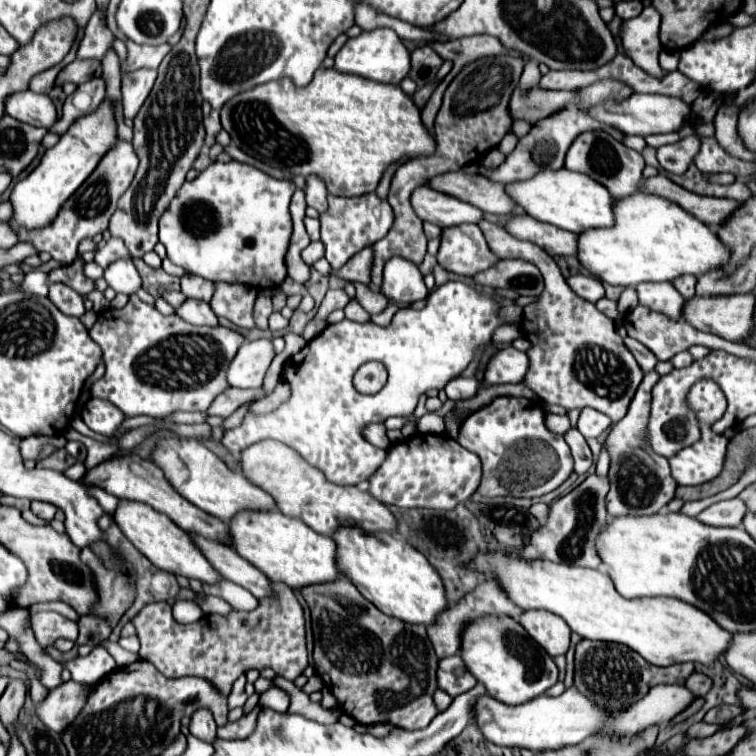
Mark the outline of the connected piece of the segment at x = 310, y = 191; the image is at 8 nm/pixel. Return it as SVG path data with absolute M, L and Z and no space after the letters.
M308 177L304 193L306 193L306 203L314 207L318 213L324 213L324 209L328 209L328 191L318 177Z

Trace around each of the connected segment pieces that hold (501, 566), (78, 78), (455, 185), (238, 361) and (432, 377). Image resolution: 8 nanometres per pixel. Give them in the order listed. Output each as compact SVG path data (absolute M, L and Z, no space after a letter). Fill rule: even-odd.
M480 553L474 563L468 563L468 569L480 569L480 573L486 573L498 581L502 591L508 595L508 599L518 605L522 611L530 609L546 609L558 617L562 617L568 627L578 633L584 639L596 639L596 641L614 641L624 643L630 649L638 651L648 663L668 667L684 661L692 663L704 663L710 665L716 657L720 657L732 643L732 633L722 629L710 615L696 609L690 603L684 603L674 597L640 597L640 599L624 599L614 589L610 577L604 571L598 569L584 569L584 567L566 567L560 563L544 561L544 559L520 559L520 557L508 557L506 553Z
M74 59L72 63L68 63L62 69L62 73L58 77L60 83L56 83L56 87L64 85L66 81L80 85L80 83L84 83L92 77L100 77L100 75L102 75L102 63L98 59Z
M464 171L442 173L440 177L432 177L432 181L428 181L428 187L460 197L460 201L468 201L488 213L508 215L516 207L514 201L506 195L502 183L494 183Z
M270 339L246 341L228 367L230 387L260 387L274 355Z
M448 281L436 287L428 295L428 305L424 309L402 307L392 317L388 327L378 327L374 323L356 323L356 321L340 321L336 325L328 325L318 337L314 337L300 353L296 353L282 371L282 379L292 385L292 397L276 411L268 415L252 415L244 417L244 423L236 429L228 429L222 443L228 451L238 457L240 451L248 445L254 445L264 439L276 439L298 451L310 465L322 469L332 483L338 485L358 485L368 481L368 477L380 467L386 457L386 451L370 445L362 437L362 429L368 423L384 423L394 415L412 415L418 403L418 397L430 389L444 389L446 383L458 377L466 365L472 361L472 355L478 347L490 343L492 333L498 325L504 325L498 315L498 305L492 297L480 295L474 287L462 281ZM366 361L382 361L388 369L388 381L376 395L362 395L354 389L352 377L356 369Z

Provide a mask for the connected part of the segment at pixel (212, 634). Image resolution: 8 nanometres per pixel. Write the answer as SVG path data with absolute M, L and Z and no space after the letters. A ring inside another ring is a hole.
M272 583L276 589L276 597L264 597L258 601L258 607L254 611L230 611L228 615L204 615L196 623L182 625L172 617L172 605L166 601L160 603L150 603L146 605L136 617L134 625L138 631L140 639L140 655L142 659L150 661L162 675L166 677L204 677L208 683L216 685L218 693L228 695L232 691L234 681L244 675L250 669L262 671L264 667L274 669L280 677L294 681L302 671L308 667L308 649L306 649L306 619L304 619L304 609L300 601L296 599L294 591L288 589L286 585Z

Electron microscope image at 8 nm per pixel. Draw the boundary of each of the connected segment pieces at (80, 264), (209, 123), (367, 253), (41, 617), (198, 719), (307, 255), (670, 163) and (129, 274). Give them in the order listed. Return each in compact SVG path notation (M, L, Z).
M78 257L72 265L52 269L50 283L64 283L80 295L88 295L96 289L96 283L84 275L84 259L82 257Z
M212 109L210 114L204 117L203 125L206 131L205 145L211 147L215 144L216 135L222 129L219 111Z
M366 247L360 253L356 253L340 271L334 271L334 275L344 277L346 281L360 281L364 285L370 285L370 271L372 271L372 249Z
M40 611L32 615L32 629L36 635L36 641L40 641L40 645L50 647L56 639L70 639L76 641L78 637L78 623L66 619L60 613L54 611Z
M210 709L194 711L192 723L190 723L190 733L200 737L206 743L212 743L216 739L216 723L214 723L214 717L212 717Z
M316 241L316 243L310 243L304 251L302 251L302 259L308 261L308 265L312 265L314 261L322 259L324 257L324 243L322 241Z
M690 133L688 137L684 137L678 143L672 145L664 145L658 149L658 161L660 165L670 171L670 173L686 173L688 165L694 161L696 153L700 151L700 141L702 137L696 133Z
M118 259L112 265L108 265L104 279L116 293L124 293L128 297L142 287L142 279L130 259Z

